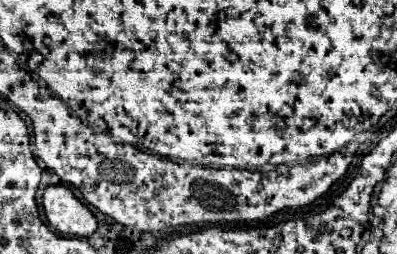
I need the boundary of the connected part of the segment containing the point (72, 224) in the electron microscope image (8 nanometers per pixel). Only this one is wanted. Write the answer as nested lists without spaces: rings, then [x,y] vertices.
[[[49,186],[43,194],[43,208],[49,224],[61,234],[85,238],[97,230],[97,218],[67,186]]]

